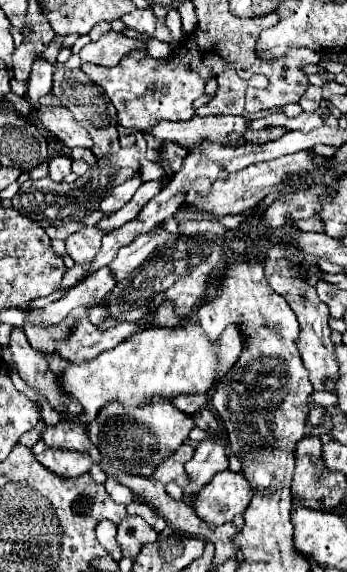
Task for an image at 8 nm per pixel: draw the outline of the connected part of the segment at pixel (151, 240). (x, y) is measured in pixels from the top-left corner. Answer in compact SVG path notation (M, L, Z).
M160 222L156 228L152 228L152 232L146 232L142 236L138 236L130 246L122 248L116 256L116 260L112 262L112 272L116 274L118 280L128 278L152 252L156 252L160 246L164 246L166 242L178 238L182 232L168 232L164 228L164 224Z

